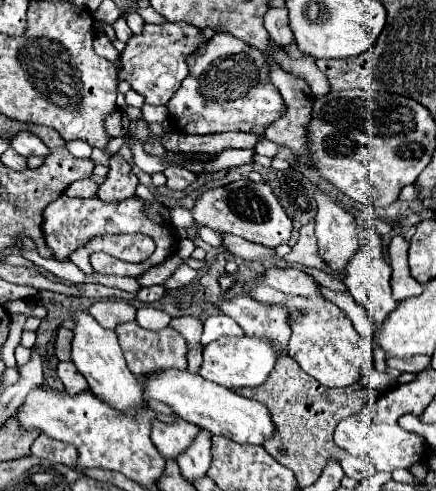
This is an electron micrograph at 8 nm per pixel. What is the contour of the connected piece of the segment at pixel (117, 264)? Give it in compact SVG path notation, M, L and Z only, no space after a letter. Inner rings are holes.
M61 194L55 202L51 202L45 210L43 210L43 222L41 222L41 232L43 232L43 240L47 244L47 248L51 250L53 254L53 260L57 262L67 262L69 256L87 246L91 242L91 238L95 236L101 236L101 234L135 234L135 232L141 232L141 234L147 234L153 238L155 242L155 252L145 260L145 262L139 262L139 264L131 264L131 262L123 262L123 260L117 260L109 254L103 254L103 252L93 252L89 256L91 260L91 266L95 268L95 272L99 274L113 274L113 276L133 276L133 278L139 278L141 274L145 274L149 268L165 262L171 254L177 252L177 246L179 246L179 238L173 230L171 224L159 224L159 222L153 222L147 212L145 212L145 206L137 196L131 196L131 198L125 198L121 202L103 202L99 200L97 196L93 198L69 198L67 194Z

